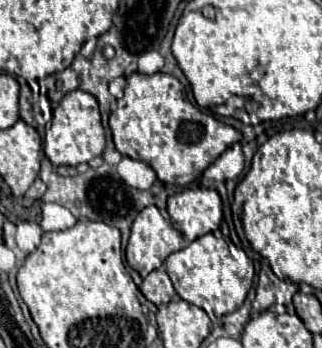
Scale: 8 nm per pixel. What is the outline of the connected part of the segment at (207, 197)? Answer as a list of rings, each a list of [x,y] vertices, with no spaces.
[[[196,188],[170,196],[166,206],[170,220],[188,242],[214,232],[222,220],[222,200],[216,190]]]

